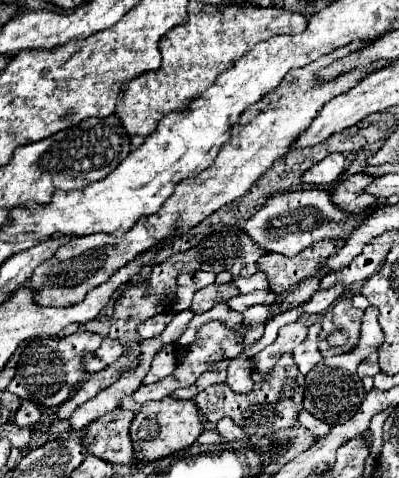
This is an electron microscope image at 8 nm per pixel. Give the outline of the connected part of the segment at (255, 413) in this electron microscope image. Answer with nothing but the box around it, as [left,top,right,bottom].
[196,354,304,436]

